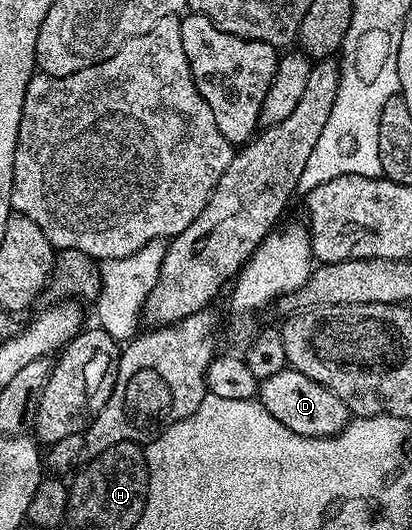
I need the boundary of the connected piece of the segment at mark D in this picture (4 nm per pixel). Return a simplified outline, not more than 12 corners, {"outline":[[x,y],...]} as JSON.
{"outline":[[291,368],[258,400],[298,436],[333,438],[350,421],[330,388]]}

